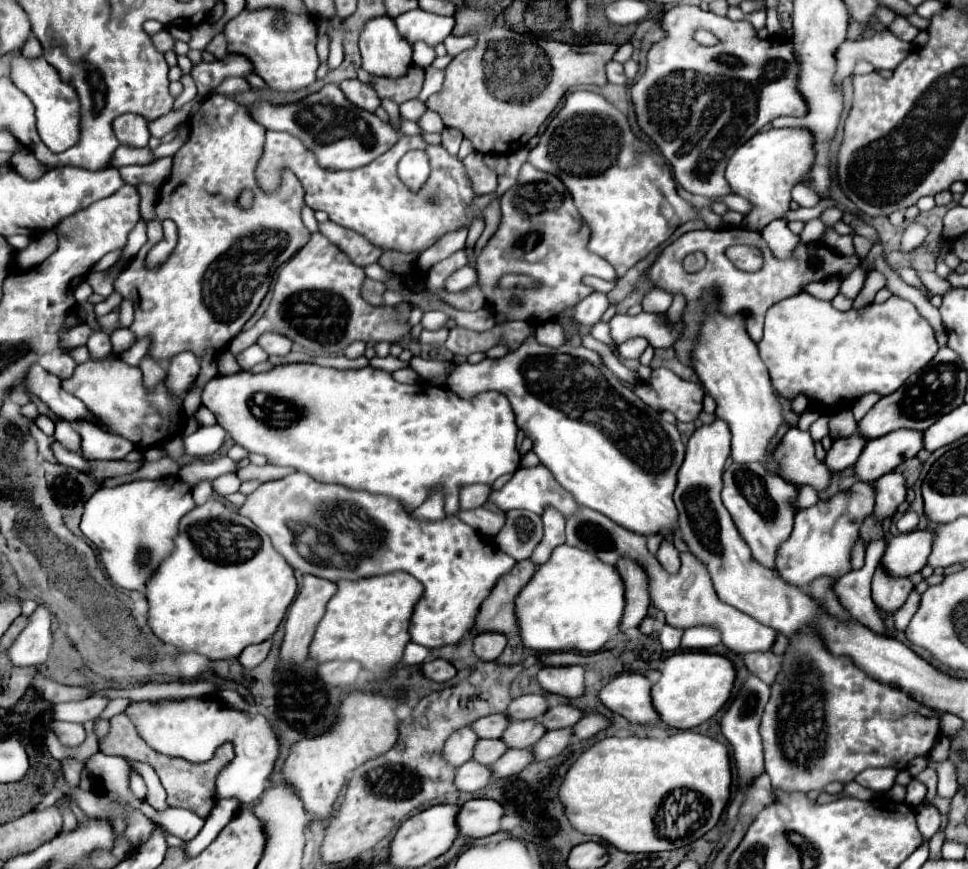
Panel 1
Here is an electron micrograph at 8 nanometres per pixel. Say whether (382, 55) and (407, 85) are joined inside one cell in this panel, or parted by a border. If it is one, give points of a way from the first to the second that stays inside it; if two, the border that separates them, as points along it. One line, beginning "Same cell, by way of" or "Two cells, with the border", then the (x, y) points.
Two cells, with the border (361, 67), (371, 75), (398, 79), (406, 75), (408, 70), (410, 70), (410, 66), (413, 65)

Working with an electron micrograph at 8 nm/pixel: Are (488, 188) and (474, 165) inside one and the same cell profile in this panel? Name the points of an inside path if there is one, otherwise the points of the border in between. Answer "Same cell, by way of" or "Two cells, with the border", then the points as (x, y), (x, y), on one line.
Same cell, by way of (488, 175)

